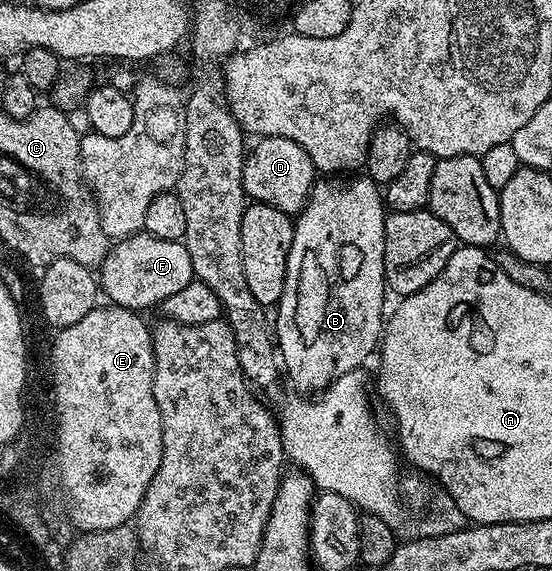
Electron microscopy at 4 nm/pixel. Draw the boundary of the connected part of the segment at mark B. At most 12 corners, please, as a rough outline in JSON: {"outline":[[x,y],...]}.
{"outline":[[315,179],[276,311],[280,364],[321,394],[384,331],[383,193]]}

